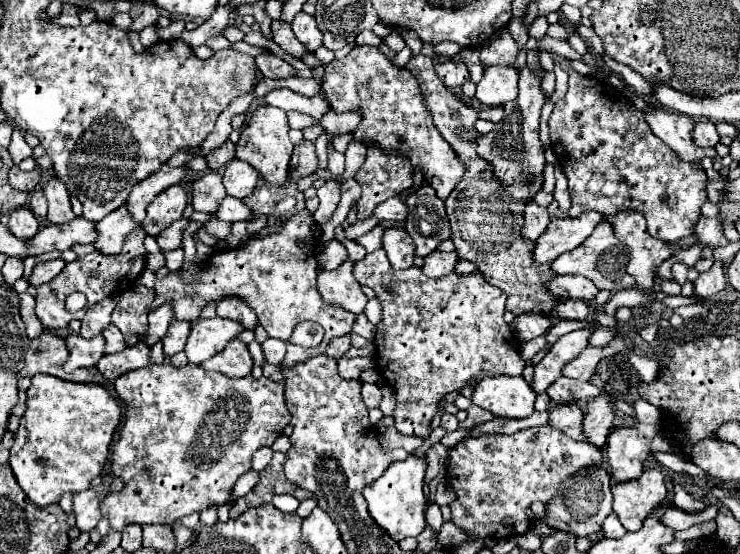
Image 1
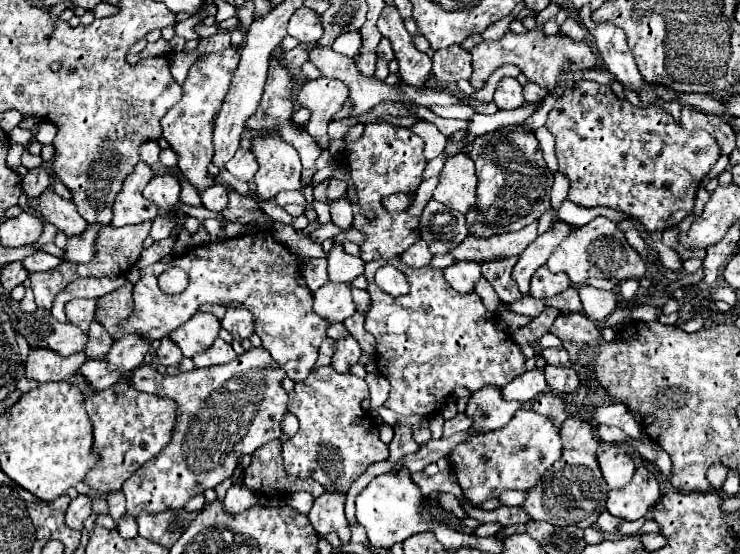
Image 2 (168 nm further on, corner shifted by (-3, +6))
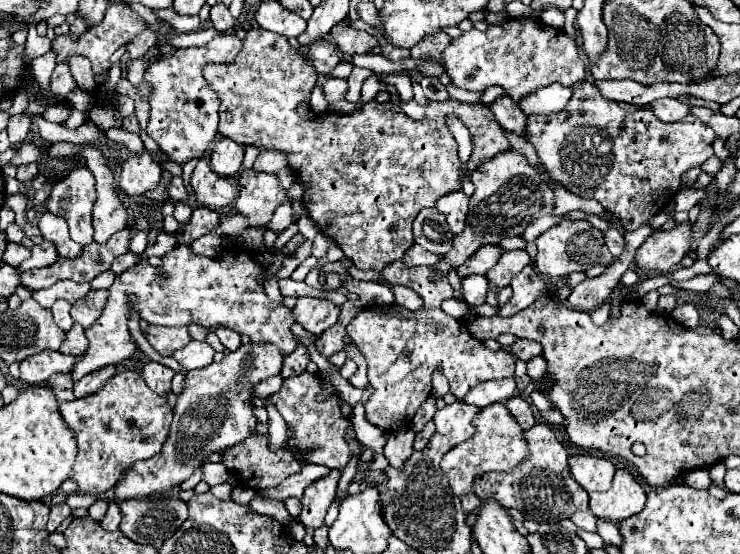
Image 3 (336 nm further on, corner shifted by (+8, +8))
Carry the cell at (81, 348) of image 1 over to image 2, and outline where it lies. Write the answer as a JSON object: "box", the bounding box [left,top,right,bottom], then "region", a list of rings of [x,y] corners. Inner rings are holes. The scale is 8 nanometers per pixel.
{"box":[16,309,88,355],"region":[[[48,309],[22,313],[16,329],[28,341],[30,349],[52,349],[60,355],[80,353],[88,341],[80,327],[56,321]]]}

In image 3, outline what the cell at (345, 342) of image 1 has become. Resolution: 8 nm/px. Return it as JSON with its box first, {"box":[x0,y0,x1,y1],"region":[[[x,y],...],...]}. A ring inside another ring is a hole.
{"box":[281,345,311,377],"region":[[[297,345],[297,351],[293,351],[291,355],[287,355],[283,359],[283,369],[281,369],[281,377],[295,377],[301,375],[307,367],[307,363],[311,361],[309,349],[307,345]]]}

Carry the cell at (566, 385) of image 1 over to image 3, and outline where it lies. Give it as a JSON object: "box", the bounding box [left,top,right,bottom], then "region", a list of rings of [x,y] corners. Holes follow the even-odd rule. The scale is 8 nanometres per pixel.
{"box":[527,357,547,381],"region":[[[537,357],[537,359],[529,361],[529,363],[527,363],[527,375],[533,377],[535,381],[543,379],[543,377],[547,375],[547,361],[545,361],[543,357]]]}

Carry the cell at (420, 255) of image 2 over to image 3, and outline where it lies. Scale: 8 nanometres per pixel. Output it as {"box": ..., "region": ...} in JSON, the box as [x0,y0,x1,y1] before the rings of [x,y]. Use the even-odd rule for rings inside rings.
{"box":[403,245,439,267],"region":[[[411,245],[407,249],[407,253],[403,255],[403,263],[407,267],[417,267],[417,265],[437,265],[439,263],[439,255],[433,255],[429,251],[425,251],[421,245]]]}

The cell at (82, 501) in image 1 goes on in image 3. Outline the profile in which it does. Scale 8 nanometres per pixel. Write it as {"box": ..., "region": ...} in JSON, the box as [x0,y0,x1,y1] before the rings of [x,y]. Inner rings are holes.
{"box":[47,503,71,533],"region":[[[67,503],[53,505],[53,507],[51,507],[51,513],[49,513],[49,523],[47,523],[49,533],[53,533],[69,515],[71,515],[71,507],[69,507]]]}

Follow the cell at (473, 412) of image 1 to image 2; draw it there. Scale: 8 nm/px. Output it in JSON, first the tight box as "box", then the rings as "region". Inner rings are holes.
{"box":[442,413,472,437],"region":[[[458,413],[456,417],[452,417],[452,419],[448,419],[448,421],[444,423],[442,437],[450,437],[450,435],[454,435],[454,433],[468,431],[468,429],[470,429],[470,423],[472,423],[472,421],[470,421],[464,413]]]}

